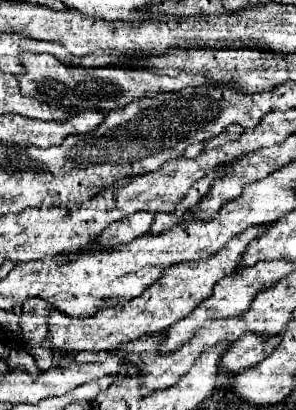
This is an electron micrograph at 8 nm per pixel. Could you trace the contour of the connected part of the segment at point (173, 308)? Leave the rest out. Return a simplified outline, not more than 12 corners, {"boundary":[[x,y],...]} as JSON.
{"boundary":[[268,225],[172,265],[140,297],[54,315],[56,347],[112,351],[188,317]]}

